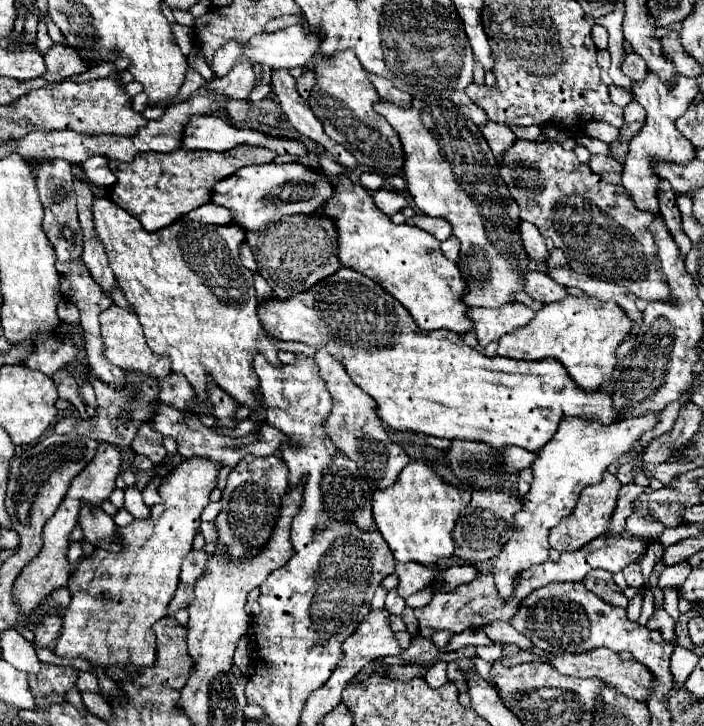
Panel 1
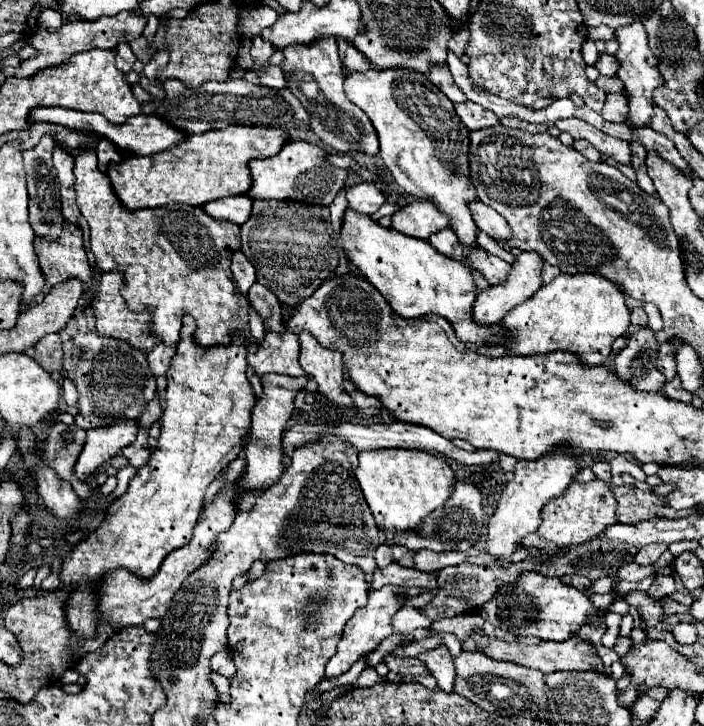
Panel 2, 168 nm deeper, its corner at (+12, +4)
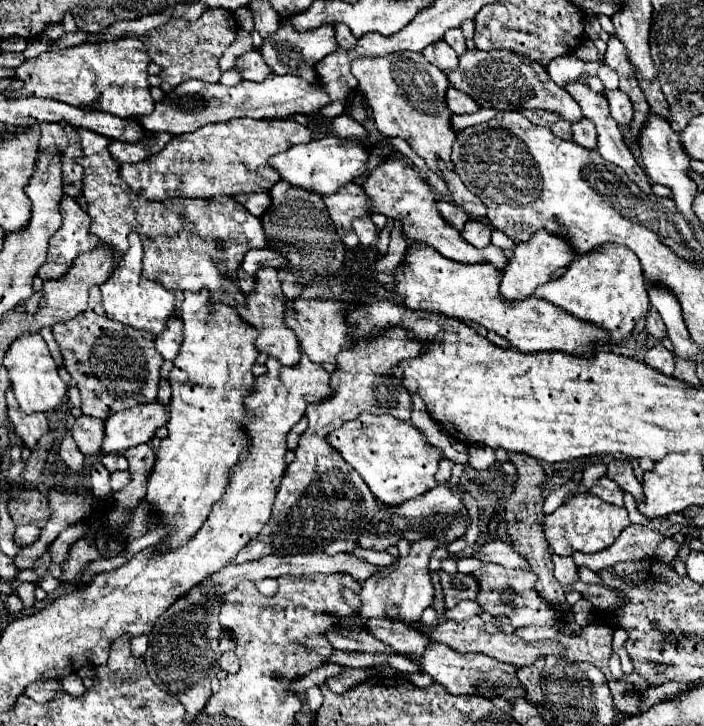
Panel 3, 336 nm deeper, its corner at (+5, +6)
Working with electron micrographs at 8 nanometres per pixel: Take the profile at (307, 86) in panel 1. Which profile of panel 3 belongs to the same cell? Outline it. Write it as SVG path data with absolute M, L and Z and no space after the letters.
M257 50L245 52L237 58L235 68L241 72L243 80L253 80L253 82L261 82L271 74L271 68L263 62L261 54L257 54Z

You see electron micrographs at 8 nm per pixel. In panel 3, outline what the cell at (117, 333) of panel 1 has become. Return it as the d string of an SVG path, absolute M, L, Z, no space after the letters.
M131 232L129 244L131 246L129 246L127 254L121 256L111 278L105 284L101 284L105 312L111 320L117 320L121 324L141 328L141 330L149 330L153 334L161 334L165 330L165 322L169 320L169 316L175 310L175 294L171 290L163 288L163 284L159 284L159 280L143 278L143 270L141 270L143 268L141 266L143 248L141 248L141 240L135 232Z

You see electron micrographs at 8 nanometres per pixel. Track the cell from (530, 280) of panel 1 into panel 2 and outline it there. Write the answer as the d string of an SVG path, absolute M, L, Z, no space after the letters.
M470 250L470 252L468 252L468 262L470 262L476 270L480 270L490 284L500 284L500 282L504 282L504 280L508 278L508 272L512 270L512 264L504 262L504 260L498 258L498 256L488 254L486 250Z

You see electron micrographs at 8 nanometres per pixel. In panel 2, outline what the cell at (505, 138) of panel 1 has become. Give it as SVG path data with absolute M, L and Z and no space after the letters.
M464 102L464 104L454 104L454 108L456 108L456 114L462 118L462 122L468 126L468 130L482 130L498 124L496 114L492 110L482 108L480 104Z

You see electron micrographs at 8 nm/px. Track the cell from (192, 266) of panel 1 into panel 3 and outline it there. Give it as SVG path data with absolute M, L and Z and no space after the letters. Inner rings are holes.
M77 130L81 136L81 144L83 144L83 152L85 158L79 160L79 164L83 166L83 196L87 200L87 212L91 216L91 234L99 236L99 240L107 246L111 246L115 252L123 254L127 252L127 236L131 230L135 230L141 236L143 242L143 276L145 278L157 278L167 290L177 294L177 310L175 314L179 314L179 304L183 300L183 290L195 290L195 286L207 286L211 292L211 300L215 302L223 302L227 306L235 306L237 300L243 300L241 290L235 286L235 282L231 280L223 280L215 268L215 264L211 262L213 258L221 258L227 264L227 272L235 272L243 260L243 256L251 250L251 248L267 248L267 236L263 236L263 226L259 224L259 218L251 216L245 212L245 208L233 198L233 196L215 196L211 200L203 200L203 198L175 198L175 200L163 200L163 202L155 202L155 200L147 200L135 192L131 192L131 188L121 180L119 176L119 168L121 164L115 164L113 156L109 156L109 148L107 144L111 144L111 140L107 140L107 136L99 136L95 132L89 130ZM221 242L221 250L217 248L217 244Z

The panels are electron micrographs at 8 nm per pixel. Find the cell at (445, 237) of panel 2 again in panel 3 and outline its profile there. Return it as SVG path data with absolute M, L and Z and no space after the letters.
M469 220L461 232L461 236L473 244L475 248L485 248L491 244L491 228L487 222L479 222L479 220Z

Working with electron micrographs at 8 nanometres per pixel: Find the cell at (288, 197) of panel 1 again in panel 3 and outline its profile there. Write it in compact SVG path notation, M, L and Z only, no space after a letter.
M325 136L321 140L311 140L309 144L291 146L283 154L271 158L271 166L281 174L283 180L313 190L317 194L331 194L347 182L357 182L365 170L369 150L357 140L345 140L337 136Z

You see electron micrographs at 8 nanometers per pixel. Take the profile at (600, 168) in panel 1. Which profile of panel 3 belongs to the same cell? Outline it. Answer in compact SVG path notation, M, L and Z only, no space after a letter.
M583 118L573 126L573 140L583 146L583 148L595 148L597 146L597 132L595 132L595 124L591 124L591 120Z

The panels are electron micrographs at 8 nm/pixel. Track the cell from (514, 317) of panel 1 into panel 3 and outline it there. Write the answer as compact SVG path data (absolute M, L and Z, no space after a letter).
M543 230L535 232L535 236L527 240L527 244L517 244L513 252L515 256L507 264L501 280L501 294L507 300L521 300L531 296L537 286L549 282L551 272L555 272L557 268L565 268L575 260L575 256L571 256L571 248L567 248L567 240L559 240L559 236L551 236Z

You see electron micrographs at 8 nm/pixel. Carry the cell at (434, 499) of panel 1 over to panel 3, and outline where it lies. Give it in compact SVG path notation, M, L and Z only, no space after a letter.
M363 412L359 418L351 420L351 424L343 424L339 430L333 430L327 440L343 460L359 472L375 498L387 506L399 506L401 502L435 488L441 452L431 446L411 422L397 420L389 414L375 416Z

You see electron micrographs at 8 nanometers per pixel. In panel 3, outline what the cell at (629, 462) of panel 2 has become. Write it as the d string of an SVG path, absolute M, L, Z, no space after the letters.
M567 482L567 484L561 486L559 490L553 490L553 492L549 494L549 498L545 500L545 504L543 504L543 516L549 516L549 514L563 502L565 494L571 492L571 490L573 490L573 482Z

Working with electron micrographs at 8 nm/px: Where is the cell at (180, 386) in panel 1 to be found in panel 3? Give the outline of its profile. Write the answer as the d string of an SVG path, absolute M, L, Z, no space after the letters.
M171 316L171 320L167 320L165 332L155 336L155 348L165 360L173 360L179 352L181 340L183 340L183 324L177 316Z

